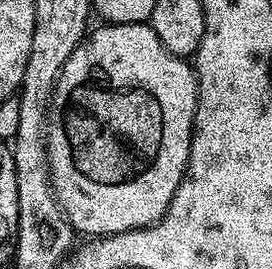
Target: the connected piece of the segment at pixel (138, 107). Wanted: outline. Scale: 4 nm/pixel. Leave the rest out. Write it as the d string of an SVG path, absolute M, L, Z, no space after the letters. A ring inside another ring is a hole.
M146 22L137 24L99 24L92 29L79 43L78 48L65 60L65 68L57 80L57 88L51 97L51 109L47 112L47 163L51 169L51 186L55 189L55 198L63 209L63 216L71 225L72 231L79 230L83 236L102 236L105 234L120 234L137 228L153 225L169 208L173 196L187 171L191 133L195 127L195 109L197 108L197 92L199 85L195 79L195 67L186 58L178 58L171 54L161 40L157 40L157 32Z

